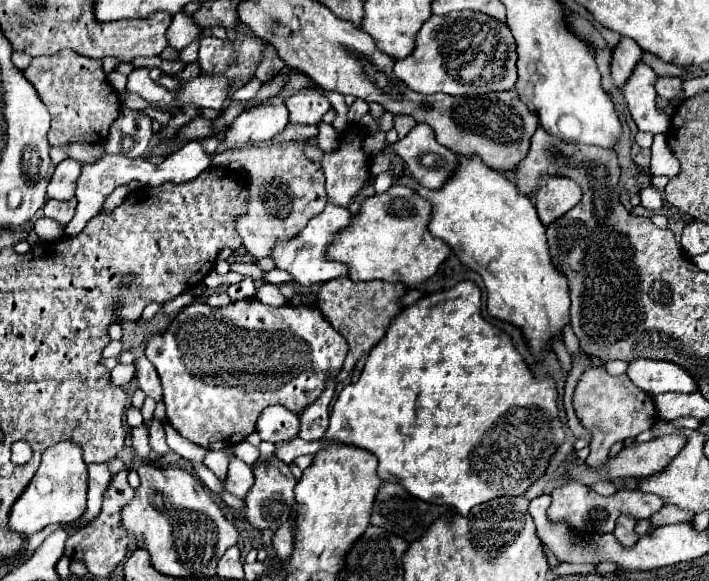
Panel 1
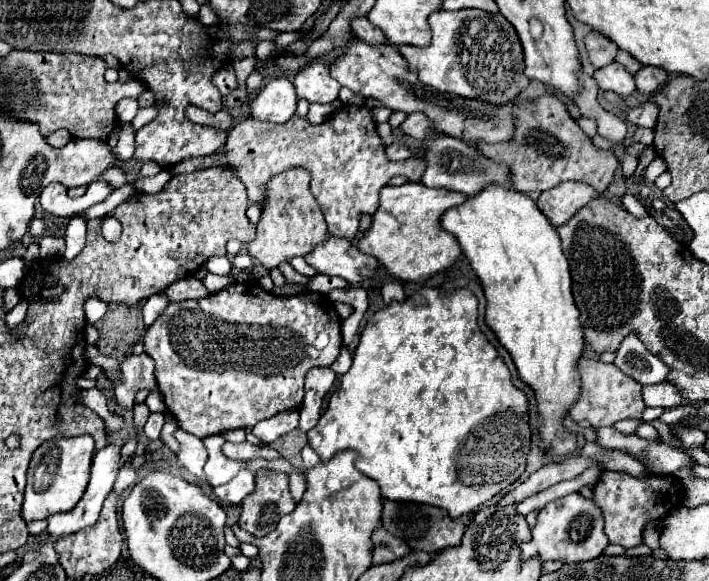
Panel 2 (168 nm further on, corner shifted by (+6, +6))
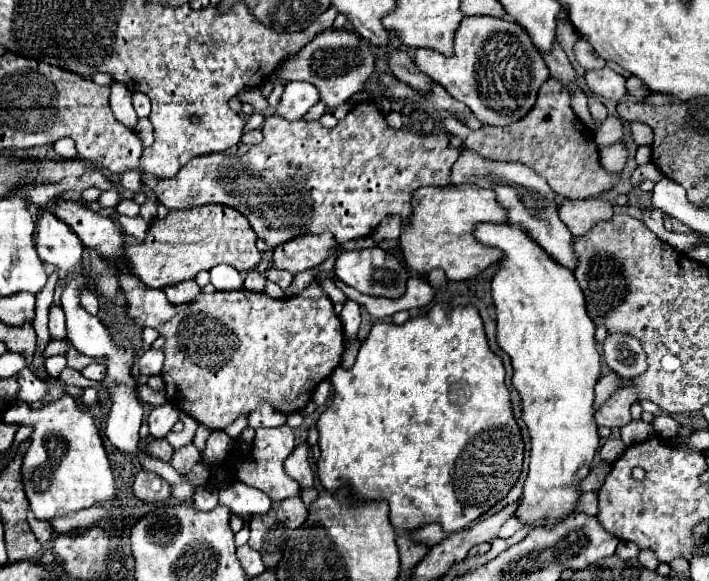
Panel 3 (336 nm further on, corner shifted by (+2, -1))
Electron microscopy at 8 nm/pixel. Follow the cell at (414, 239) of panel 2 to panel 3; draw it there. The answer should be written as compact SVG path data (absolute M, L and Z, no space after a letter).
M447 185L447 187L421 187L413 195L411 225L401 233L401 255L405 267L411 273L427 275L433 269L443 269L449 281L463 281L477 277L489 265L503 259L497 247L477 243L475 227L479 223L507 223L507 209L497 203L497 195L491 189L479 189L471 185Z

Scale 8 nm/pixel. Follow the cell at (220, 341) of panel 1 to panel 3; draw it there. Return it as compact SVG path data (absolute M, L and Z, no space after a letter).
M55 197L55 203L43 207L49 213L55 213L63 223L71 227L71 231L81 239L81 243L87 249L95 249L99 257L109 261L119 269L119 287L125 293L127 299L127 315L131 321L139 327L153 327L165 337L163 353L165 353L165 365L163 365L163 379L167 389L167 401L171 401L177 409L189 413L199 423L211 427L211 429L223 429L229 423L233 423L241 413L251 413L259 407L259 403L267 401L271 407L275 407L281 413L293 413L301 411L315 387L327 379L333 369L341 363L343 355L343 325L341 319L333 311L333 303L327 297L327 293L321 289L319 281L311 281L299 295L293 297L281 297L273 299L267 293L253 293L253 291L215 291L211 295L199 293L197 299L189 303L173 305L169 303L163 289L149 289L137 279L137 275L131 273L125 261L123 253L123 231L121 227L95 211L91 211L87 205Z

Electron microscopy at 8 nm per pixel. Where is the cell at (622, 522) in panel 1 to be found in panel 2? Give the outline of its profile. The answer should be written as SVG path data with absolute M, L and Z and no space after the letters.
M603 472L599 484L593 488L593 500L603 510L605 518L605 534L609 544L619 544L623 548L631 548L643 544L643 528L651 518L663 518L669 510L679 506L681 490L675 478L633 478L617 472Z

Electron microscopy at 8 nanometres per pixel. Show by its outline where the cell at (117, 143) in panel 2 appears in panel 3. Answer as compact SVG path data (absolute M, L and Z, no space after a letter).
M126 171L120 180L120 185L129 191L140 191L141 177L137 171Z

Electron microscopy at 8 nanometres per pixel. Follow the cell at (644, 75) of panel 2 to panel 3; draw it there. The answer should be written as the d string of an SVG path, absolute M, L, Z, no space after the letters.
M629 77L627 83L625 83L625 87L627 87L627 93L629 93L631 97L635 97L635 99L645 99L645 97L649 95L649 89L647 89L647 87L643 85L643 81L637 79L637 77Z

